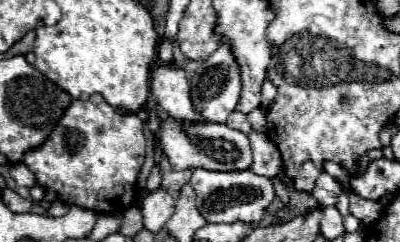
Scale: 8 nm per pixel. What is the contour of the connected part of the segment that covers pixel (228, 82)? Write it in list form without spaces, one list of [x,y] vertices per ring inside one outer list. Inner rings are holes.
[[[220,43],[220,47],[206,61],[200,63],[190,85],[192,85],[190,91],[192,101],[200,111],[200,115],[212,123],[224,123],[226,117],[234,111],[240,97],[240,65],[232,53],[230,43]]]

